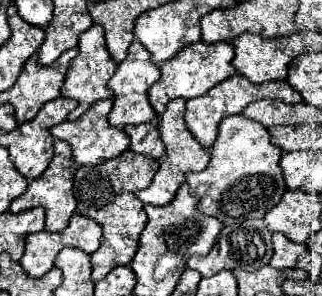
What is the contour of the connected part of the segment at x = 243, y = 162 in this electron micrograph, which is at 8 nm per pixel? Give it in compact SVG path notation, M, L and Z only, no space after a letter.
M230 115L224 117L220 121L218 127L218 137L214 141L214 145L210 147L210 163L204 171L200 173L188 173L186 175L186 183L190 185L190 193L198 199L198 209L204 215L212 215L218 221L222 221L222 225L236 225L240 221L246 221L248 217L264 217L276 203L280 203L286 185L284 185L284 177L282 177L282 169L278 165L280 161L280 149L272 143L270 133L266 127L262 127L256 121L246 119L244 115Z

